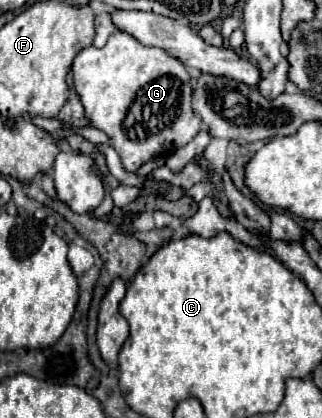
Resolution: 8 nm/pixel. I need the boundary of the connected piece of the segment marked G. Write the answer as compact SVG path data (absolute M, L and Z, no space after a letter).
M115 31L115 35L111 35L103 49L81 49L73 61L73 83L75 97L83 105L87 125L103 131L109 137L109 143L119 153L123 167L131 173L155 155L167 157L171 151L181 149L201 129L201 123L199 119L195 119L195 113L191 109L191 77L185 65L179 59L169 57L159 47L141 45L125 31Z

